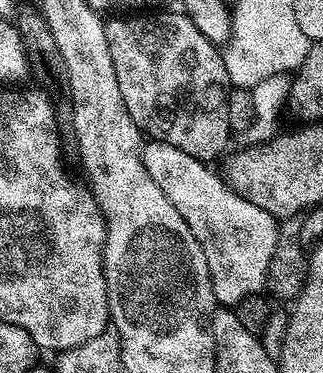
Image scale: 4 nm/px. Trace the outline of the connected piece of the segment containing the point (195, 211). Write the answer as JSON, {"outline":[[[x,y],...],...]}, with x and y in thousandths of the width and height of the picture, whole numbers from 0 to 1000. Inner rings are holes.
{"outline":[[[464,378],[458,389],[433,405],[443,450],[455,472],[480,483],[492,515],[505,515],[542,568],[554,568],[591,633],[616,654],[641,708],[663,812],[697,826],[731,826],[755,799],[805,791],[833,753],[833,710],[858,651],[861,587],[842,584],[814,558],[783,563],[789,547],[774,547],[771,574],[759,574],[762,531],[740,523],[721,531],[728,512],[706,485],[672,499],[672,485],[687,477],[681,464],[666,469],[659,488],[647,488],[650,448],[604,429],[604,418],[579,418],[579,408],[554,408],[554,397],[514,381]],[[585,445],[610,445],[610,477],[622,477],[622,488],[598,488],[598,477],[573,466]]]}

